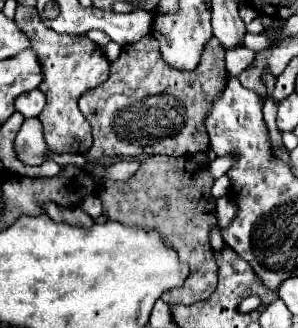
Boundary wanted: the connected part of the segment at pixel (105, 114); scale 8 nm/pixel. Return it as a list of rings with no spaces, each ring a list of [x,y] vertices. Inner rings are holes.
[[[212,37],[202,53],[200,65],[190,73],[168,67],[160,51],[154,45],[150,49],[138,51],[136,45],[122,47],[120,57],[112,61],[108,81],[80,97],[80,111],[90,121],[94,135],[94,145],[86,153],[88,161],[156,153],[180,157],[208,149],[204,119],[208,117],[212,99],[224,91],[228,81],[224,49]]]

